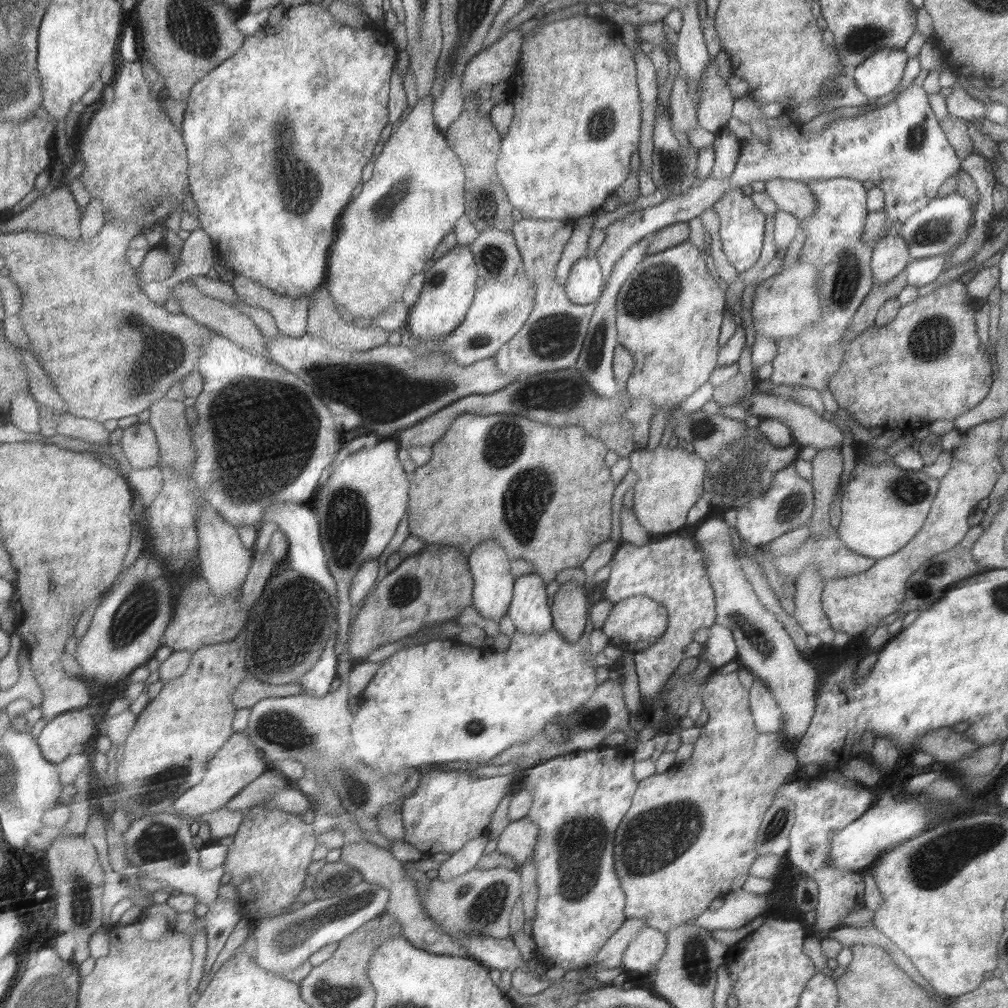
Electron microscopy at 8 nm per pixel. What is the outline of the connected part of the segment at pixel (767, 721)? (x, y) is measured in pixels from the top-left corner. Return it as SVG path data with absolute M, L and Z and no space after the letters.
M757 677L754 678L749 690L749 706L755 720L758 732L779 734L782 732L782 710L772 697L772 692L766 684Z

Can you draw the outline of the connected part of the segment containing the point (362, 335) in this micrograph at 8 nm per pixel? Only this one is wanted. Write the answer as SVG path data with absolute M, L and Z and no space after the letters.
M322 286L314 294L310 310L308 333L326 337L334 345L352 347L358 351L369 351L390 342L390 333L380 326L364 328L354 326L342 318L328 286Z

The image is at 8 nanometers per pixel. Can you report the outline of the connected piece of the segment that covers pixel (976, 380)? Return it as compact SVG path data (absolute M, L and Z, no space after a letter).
M960 280L937 287L932 293L919 296L914 301L901 305L896 318L886 326L872 326L868 330L864 330L862 334L858 334L855 340L850 341L848 349L844 351L842 364L836 374L830 379L829 390L834 396L839 408L846 409L857 422L867 428L875 428L880 426L883 430L901 429L907 431L913 428L917 421L922 422L922 426L930 426L934 421L954 421L959 418L962 413L968 412L974 405L978 404L989 392L992 386L992 365L990 365L989 354L986 346L980 341L978 332L976 331L976 311L979 310L979 300L968 295L968 287Z

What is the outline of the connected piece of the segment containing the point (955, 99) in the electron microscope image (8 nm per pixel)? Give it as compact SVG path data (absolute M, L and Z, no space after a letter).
M959 76L953 85L952 93L946 97L946 109L953 118L965 119L970 122L972 119L988 119L986 117L986 106L983 102L972 97L962 86L960 82L968 81L970 78Z

